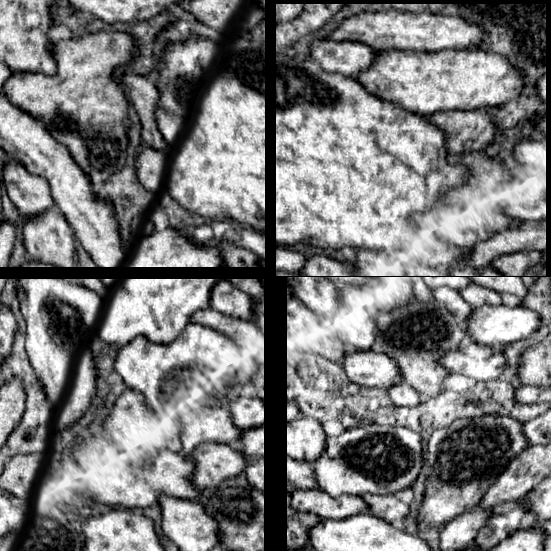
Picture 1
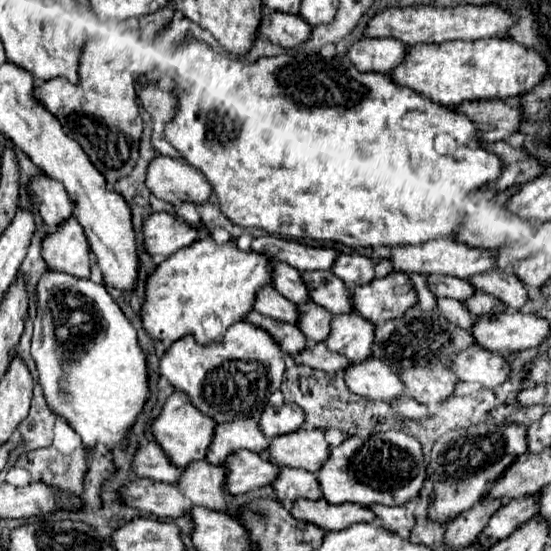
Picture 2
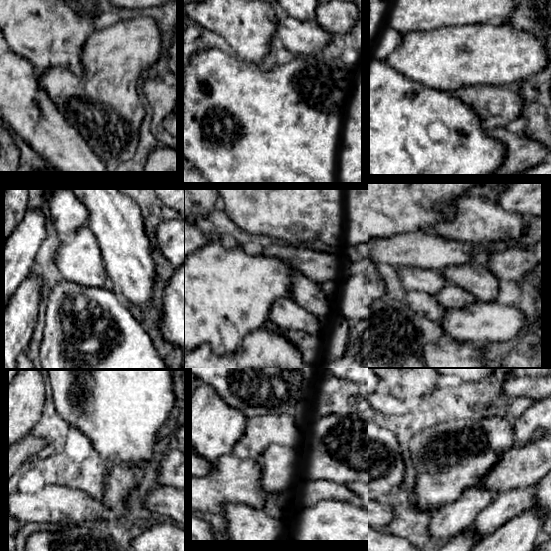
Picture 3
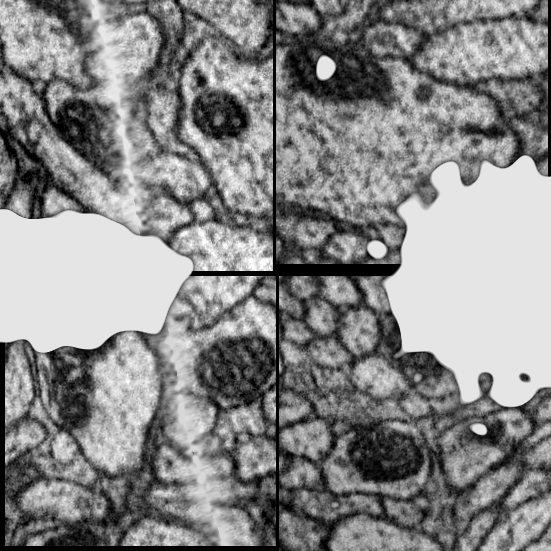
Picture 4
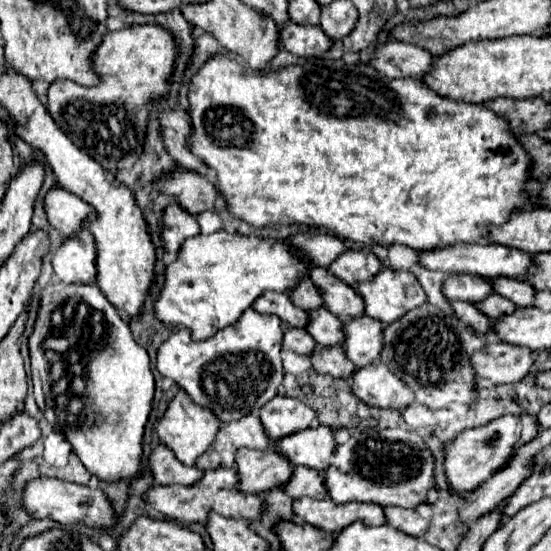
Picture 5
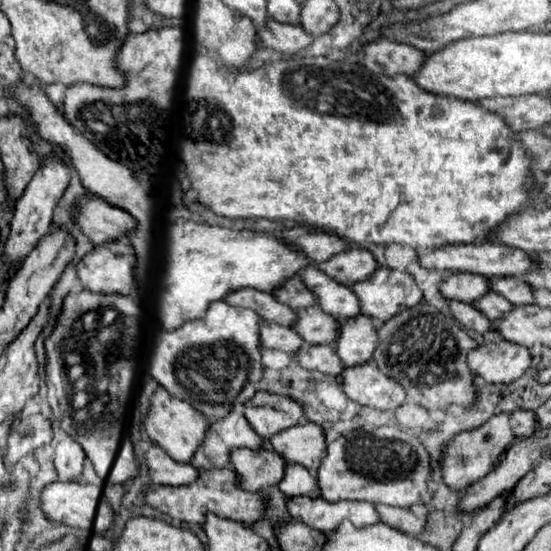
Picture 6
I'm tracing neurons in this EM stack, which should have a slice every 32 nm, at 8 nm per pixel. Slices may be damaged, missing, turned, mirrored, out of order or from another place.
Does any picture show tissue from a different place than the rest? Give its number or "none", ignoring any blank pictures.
none

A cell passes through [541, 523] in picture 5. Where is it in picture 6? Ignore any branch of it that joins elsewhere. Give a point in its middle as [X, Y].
[506, 540]

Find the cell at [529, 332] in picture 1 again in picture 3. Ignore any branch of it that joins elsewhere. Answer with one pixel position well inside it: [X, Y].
[488, 322]

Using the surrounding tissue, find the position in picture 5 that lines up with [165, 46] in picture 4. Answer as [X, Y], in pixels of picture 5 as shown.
[170, 58]

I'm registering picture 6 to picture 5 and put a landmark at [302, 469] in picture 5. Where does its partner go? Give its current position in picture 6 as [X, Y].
[291, 467]

